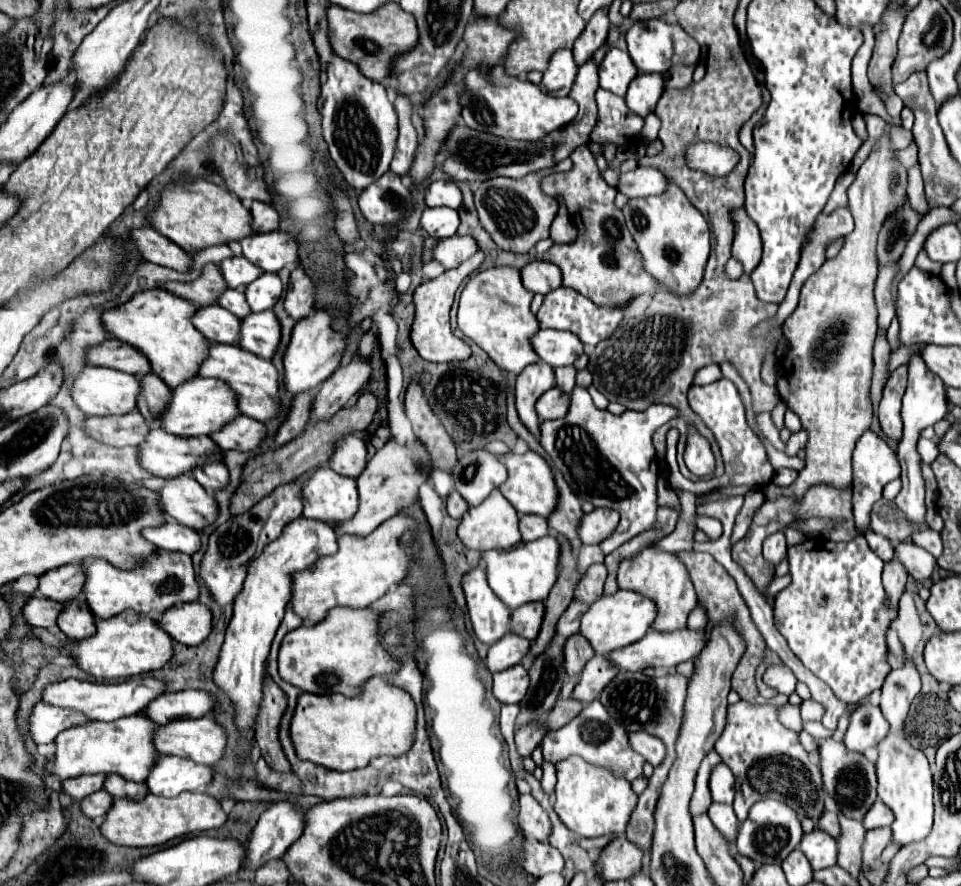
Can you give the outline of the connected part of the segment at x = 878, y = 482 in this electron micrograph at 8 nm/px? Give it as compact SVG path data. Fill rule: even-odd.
M864 432L860 442L856 442L854 450L854 490L852 490L852 504L854 504L854 522L858 534L866 534L870 526L870 510L876 500L882 498L882 488L900 476L900 464L896 452L874 432Z

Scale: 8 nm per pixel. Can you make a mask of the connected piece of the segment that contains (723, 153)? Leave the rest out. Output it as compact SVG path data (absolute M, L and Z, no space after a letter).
M712 144L690 146L686 150L686 160L688 160L688 164L692 168L704 170L704 172L714 174L714 176L728 174L736 166L736 162L738 162L734 150L712 146Z

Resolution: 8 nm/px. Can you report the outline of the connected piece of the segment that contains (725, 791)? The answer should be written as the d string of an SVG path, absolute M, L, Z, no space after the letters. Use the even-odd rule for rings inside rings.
M720 764L720 766L716 766L716 770L712 770L710 792L712 792L714 802L720 802L720 804L734 802L734 776L726 764Z

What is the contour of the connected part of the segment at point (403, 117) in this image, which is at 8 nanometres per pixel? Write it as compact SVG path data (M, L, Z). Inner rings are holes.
M396 96L394 108L398 112L398 146L396 146L396 154L390 164L390 170L398 176L408 176L418 150L418 134L412 126L410 98Z

